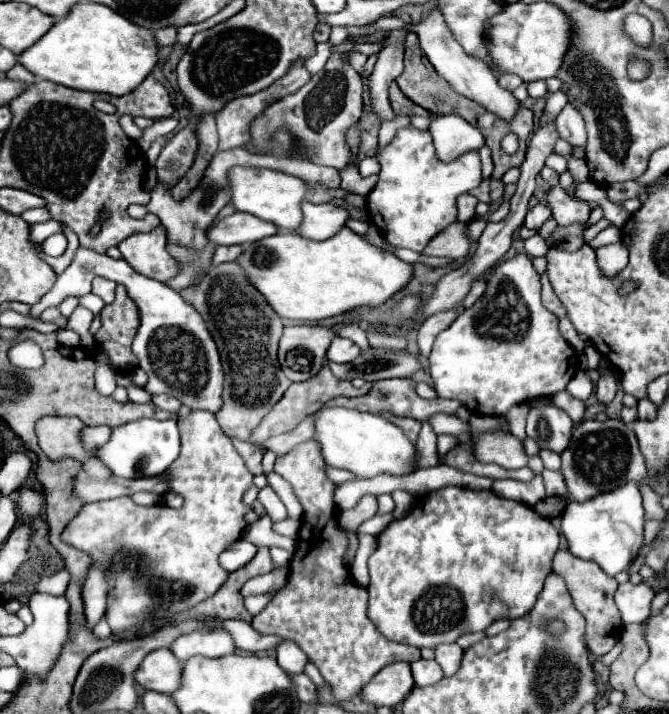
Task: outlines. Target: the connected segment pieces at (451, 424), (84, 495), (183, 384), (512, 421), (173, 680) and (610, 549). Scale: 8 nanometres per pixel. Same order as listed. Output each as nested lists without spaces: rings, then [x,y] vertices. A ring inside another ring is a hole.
[[[443,413],[435,414],[429,418],[428,422],[437,435],[450,434],[460,436],[470,432],[468,422],[464,422],[454,415]]]
[[[89,457],[87,461],[83,461],[71,485],[73,497],[81,499],[83,505],[105,499],[117,499],[123,495],[133,495],[137,491],[151,491],[163,495],[165,477],[159,475],[159,477],[141,477],[141,479],[121,479],[109,473],[109,469],[105,469],[105,465],[97,461],[97,457]]]
[[[79,247],[73,263],[65,269],[63,275],[57,277],[53,289],[46,293],[37,305],[33,305],[33,313],[29,317],[39,317],[43,309],[60,305],[67,297],[79,297],[81,293],[89,293],[89,285],[95,275],[107,277],[115,283],[123,283],[129,291],[129,297],[133,297],[139,307],[141,327],[133,341],[133,353],[139,359],[139,367],[143,367],[143,371],[149,375],[149,381],[143,389],[151,395],[169,393],[181,399],[181,403],[189,409],[205,409],[211,413],[221,409],[221,359],[203,317],[189,303],[185,303],[177,291],[173,291],[165,283],[135,273],[135,269],[125,261],[115,261],[107,255],[97,255],[89,249]],[[79,285],[87,285],[85,291],[81,291]]]
[[[517,405],[513,407],[505,417],[509,419],[509,427],[511,427],[511,435],[517,437],[517,439],[525,439],[525,417],[527,417],[527,411],[529,411],[529,405]]]
[[[157,649],[149,653],[141,667],[135,671],[135,683],[143,689],[157,693],[173,693],[181,683],[181,661],[169,653],[169,649]]]
[[[623,485],[613,493],[603,493],[585,503],[571,501],[561,515],[561,533],[575,557],[591,559],[609,577],[615,577],[619,571],[627,571],[635,561],[643,539],[643,523],[643,503],[637,485]]]

